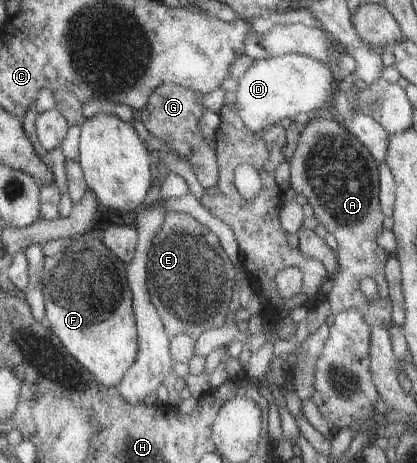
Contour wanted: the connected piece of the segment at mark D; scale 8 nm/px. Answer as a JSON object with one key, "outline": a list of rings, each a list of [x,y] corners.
{"outline":[[[298,53],[253,60],[252,65],[237,78],[233,105],[243,125],[256,132],[279,123],[283,118],[293,120],[299,112],[310,114],[332,103],[337,91],[333,80],[326,63]]]}

